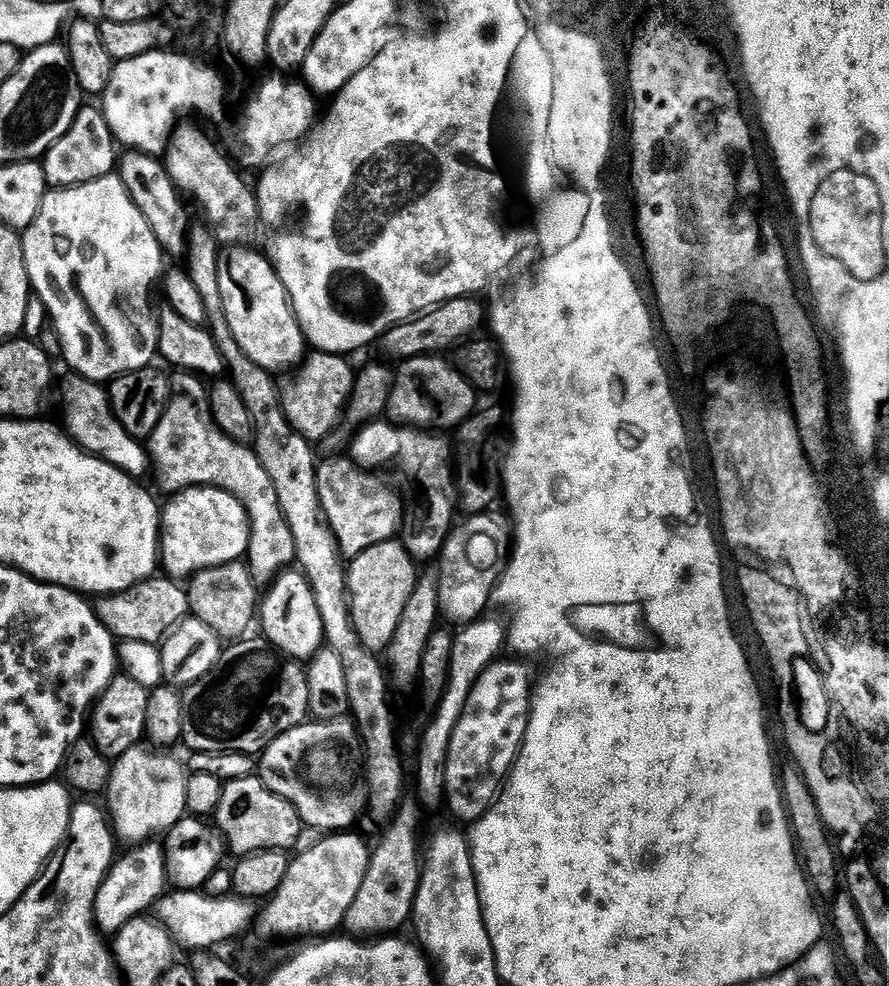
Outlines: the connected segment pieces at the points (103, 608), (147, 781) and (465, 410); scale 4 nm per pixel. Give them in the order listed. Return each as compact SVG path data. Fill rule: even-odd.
M172 578L143 580L125 592L113 592L99 597L94 607L96 616L108 628L117 641L141 640L159 645L164 637L189 615L188 593L179 588Z
M137 746L115 757L112 777L108 780L106 811L110 817L110 827L115 839L120 842L125 840L128 846L142 844L156 838L156 835L159 837L168 833L188 812L186 782L189 773L185 765L168 756L172 754L151 751Z
M439 355L405 360L395 369L387 415L395 423L421 430L455 430L477 411L477 389Z

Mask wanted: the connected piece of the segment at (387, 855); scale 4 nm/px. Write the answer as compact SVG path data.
M407 804L397 811L387 825L388 833L369 855L366 878L362 878L362 890L358 890L358 898L350 902L350 910L342 925L349 937L384 938L399 933L396 931L412 920L412 909L416 907L420 885L422 852L416 849L416 827L420 824L417 805Z

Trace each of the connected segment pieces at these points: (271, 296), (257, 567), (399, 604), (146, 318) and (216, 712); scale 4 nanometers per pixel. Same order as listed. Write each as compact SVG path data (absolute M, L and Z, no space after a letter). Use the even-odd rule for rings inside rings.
M236 246L222 260L222 290L226 306L226 322L238 338L238 346L246 355L269 370L299 365L306 355L304 331L296 321L286 286L280 281L276 267L263 251L251 252L251 247Z
M183 370L177 371L175 375L171 377L171 382L176 395L168 401L162 422L158 422L150 438L151 471L154 476L156 472L161 490L167 494L183 492L186 488L211 486L238 498L246 510L252 530L252 537L248 539L246 563L257 581L275 581L297 561L294 534L278 502L274 482L270 482L270 474L249 445L232 440L216 425L205 392L205 381L199 375ZM180 392L188 393L180 396Z
M396 538L370 546L370 550L362 550L362 554L351 557L346 571L352 625L370 651L380 654L392 644L394 630L398 630L398 621L402 619L402 610L406 610L406 602L410 602L410 594L414 594L416 589L416 568L417 561Z
M119 175L103 176L94 182L86 182L82 186L74 186L73 188L49 190L44 196L42 206L38 210L32 225L23 229L22 239L24 242L26 270L28 271L28 283L31 291L43 302L44 309L46 309L50 317L51 327L52 324L56 327L56 336L60 339L60 348L64 351L64 360L72 367L69 369L75 375L84 376L87 380L97 382L111 382L116 376L149 367L155 361L152 359L157 359L160 347L160 326L154 308L152 312L152 283L155 280L157 283L165 271L166 263L164 264L164 260L166 261L166 253L161 248L158 238L154 238L154 230L150 226L150 222L146 222L142 210L138 210L138 206L134 206L134 202Z
M244 638L239 642L233 643L231 646L225 647L223 649L220 663L216 665L212 671L207 672L202 678L198 678L198 682L194 682L193 684L189 684L187 688L183 689L182 699L184 701L184 734L182 737L183 747L188 747L188 750L192 752L244 752L247 756L255 757L257 754L262 754L268 747L270 746L270 742L274 742L274 738L278 738L282 734L286 734L290 730L294 730L298 725L305 723L309 719L310 713L308 711L308 707L310 706L310 686L308 685L308 673L306 671L305 665L301 663L301 661L294 660L291 658L285 658L281 653L273 650L271 647L263 646L264 648L259 648L258 645L252 641L252 638Z

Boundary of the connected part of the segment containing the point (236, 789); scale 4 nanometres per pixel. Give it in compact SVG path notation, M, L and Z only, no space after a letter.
M255 775L225 783L214 824L224 837L227 851L231 855L233 852L233 857L236 858L275 848L292 850L299 842L300 835L306 832L306 825L300 819L298 810L290 802L286 802L286 798L271 792L263 780Z

